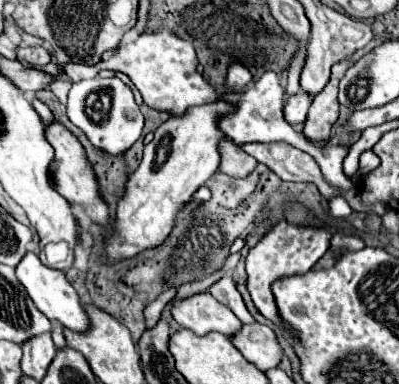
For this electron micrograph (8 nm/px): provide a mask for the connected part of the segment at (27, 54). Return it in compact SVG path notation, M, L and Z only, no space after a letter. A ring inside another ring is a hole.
M37 45L37 47L19 47L17 55L23 63L27 65L47 65L51 61L51 53L45 45Z

